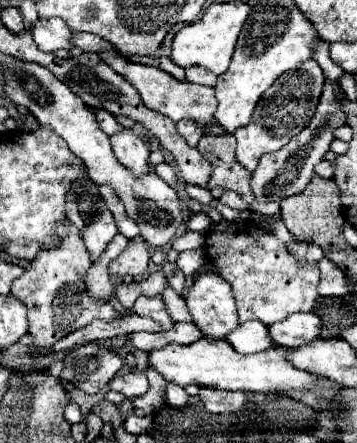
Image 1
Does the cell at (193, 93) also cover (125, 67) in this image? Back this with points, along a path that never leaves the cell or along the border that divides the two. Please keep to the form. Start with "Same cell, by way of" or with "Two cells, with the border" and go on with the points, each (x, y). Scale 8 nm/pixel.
Same cell, by way of (158, 90)

